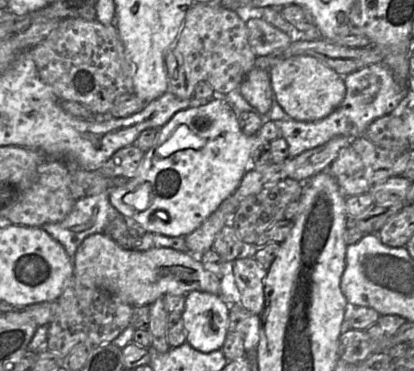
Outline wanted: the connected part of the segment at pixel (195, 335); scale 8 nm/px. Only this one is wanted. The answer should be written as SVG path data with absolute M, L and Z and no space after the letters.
M188 292L181 315L190 346L203 353L222 349L228 331L229 305L220 295Z

